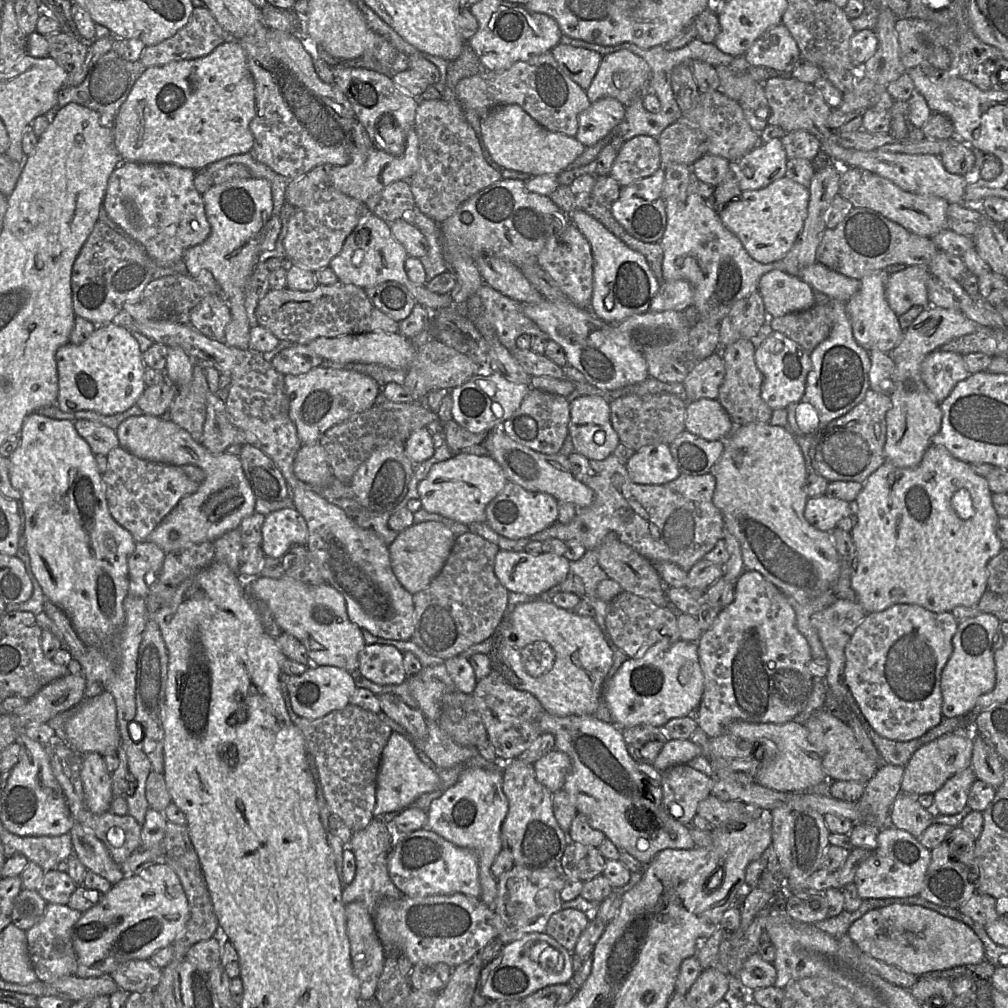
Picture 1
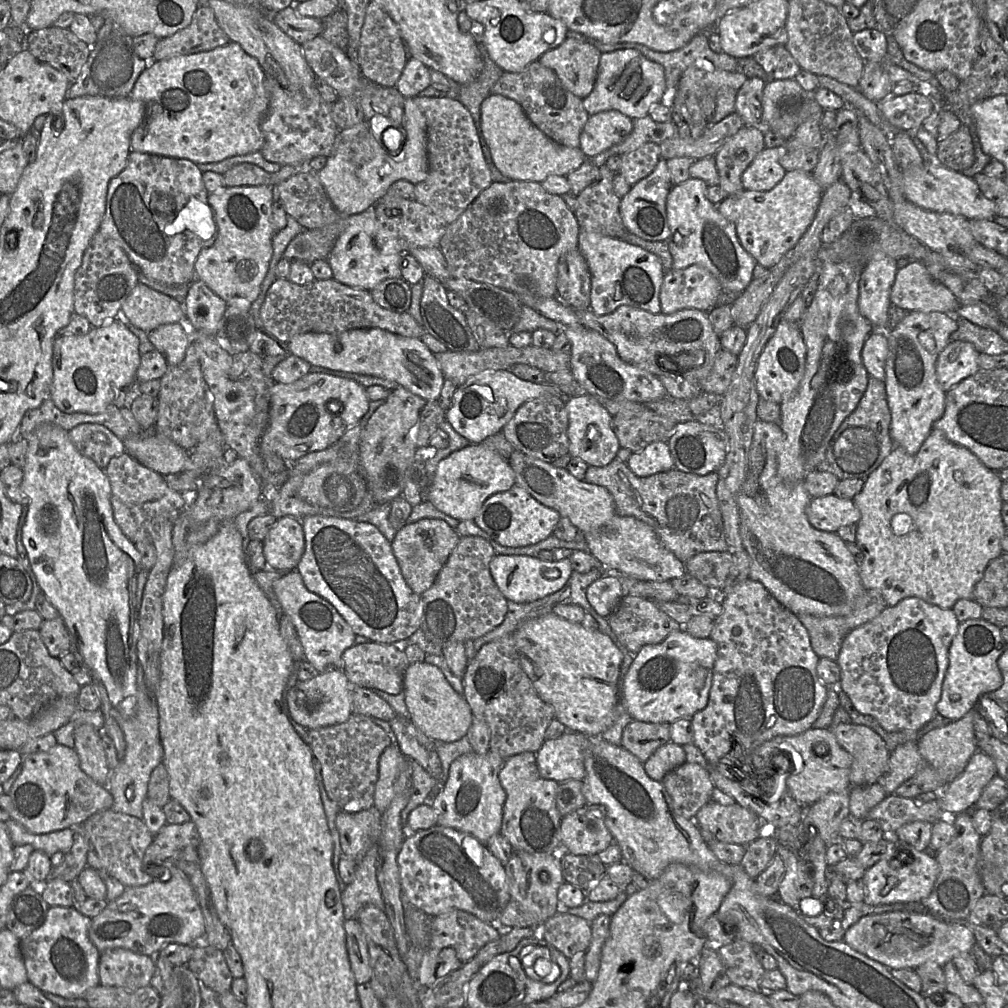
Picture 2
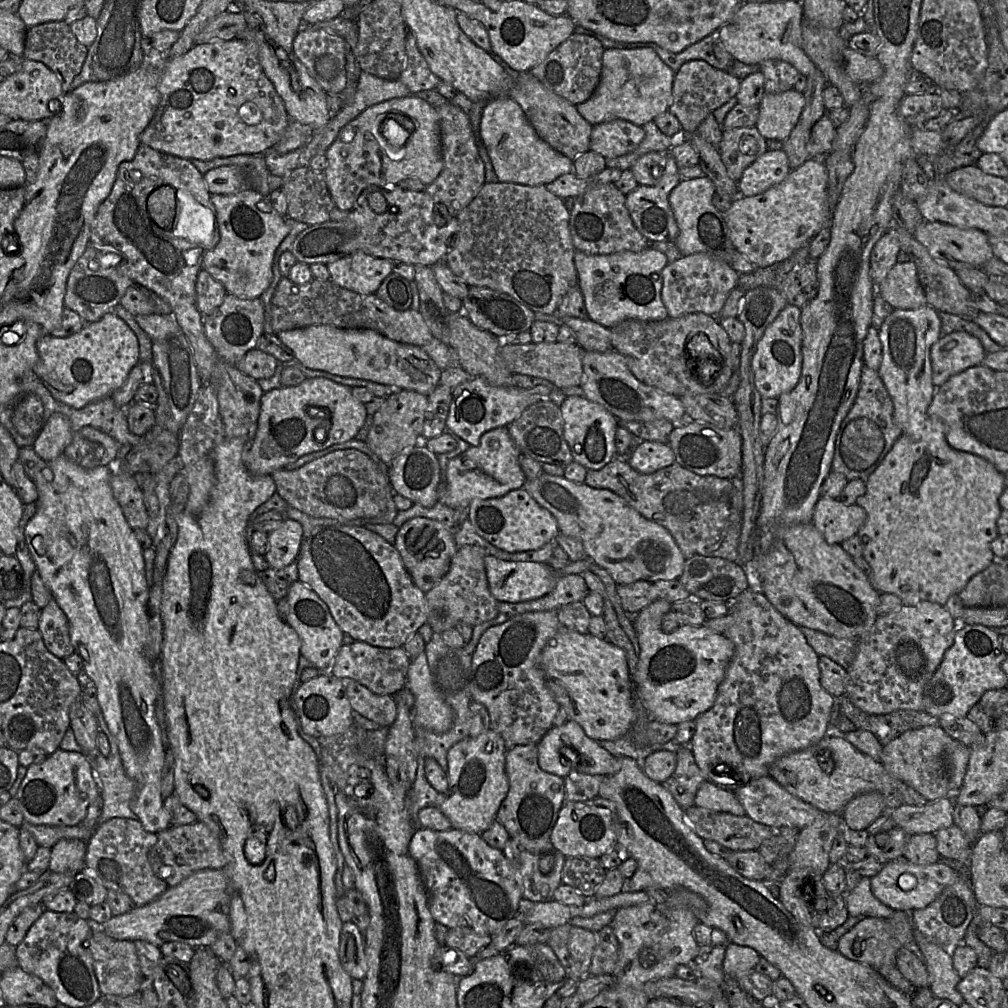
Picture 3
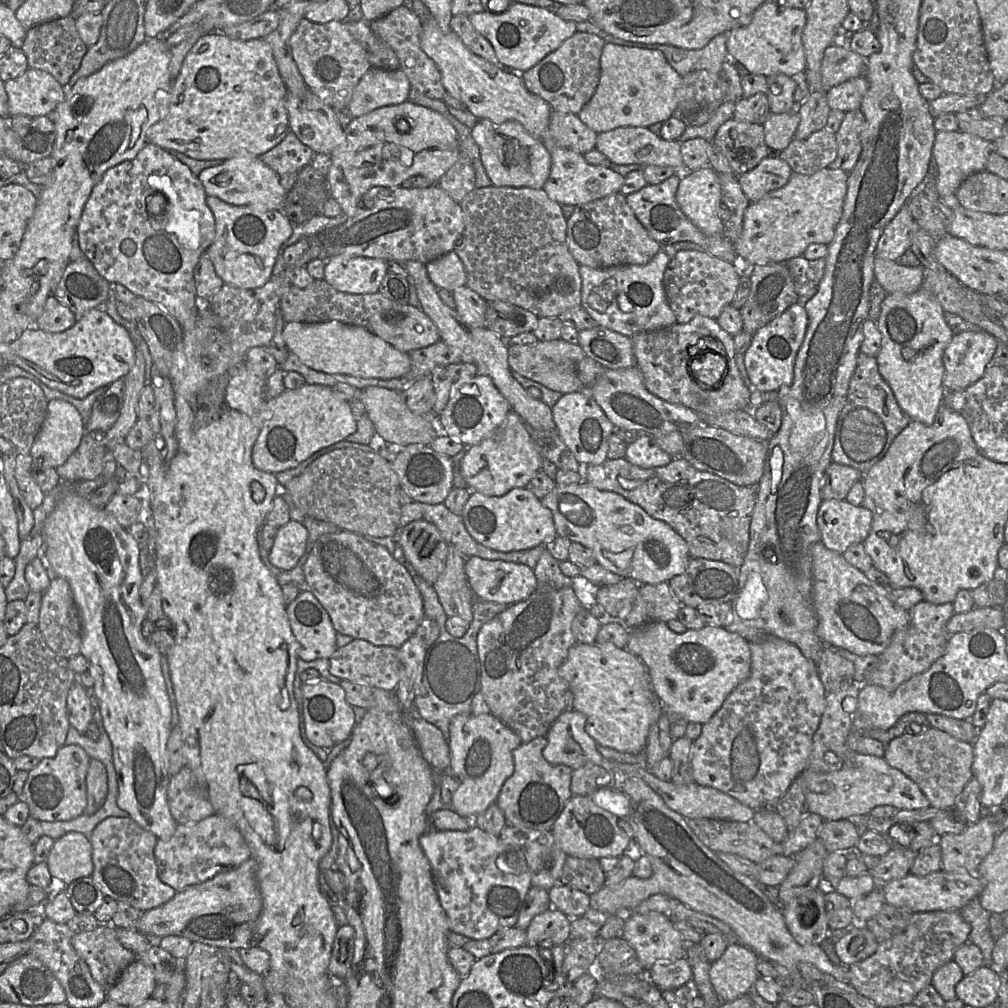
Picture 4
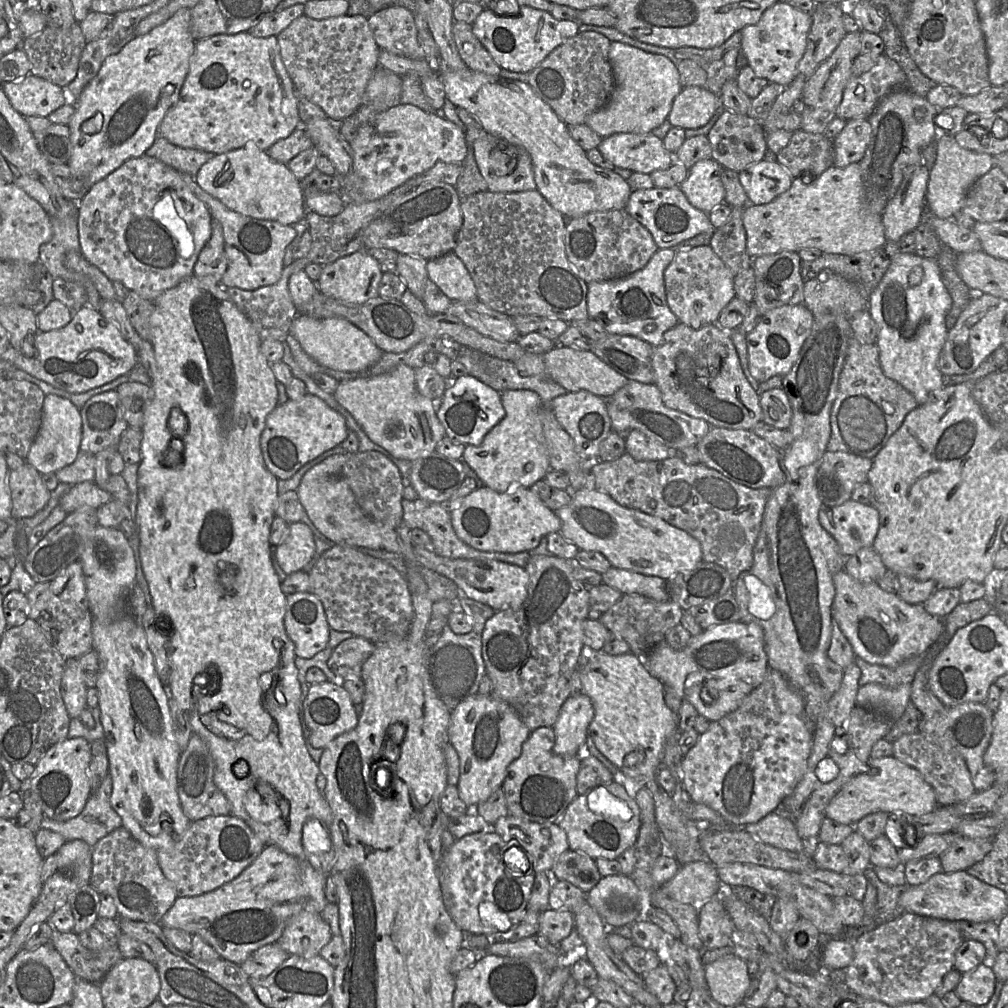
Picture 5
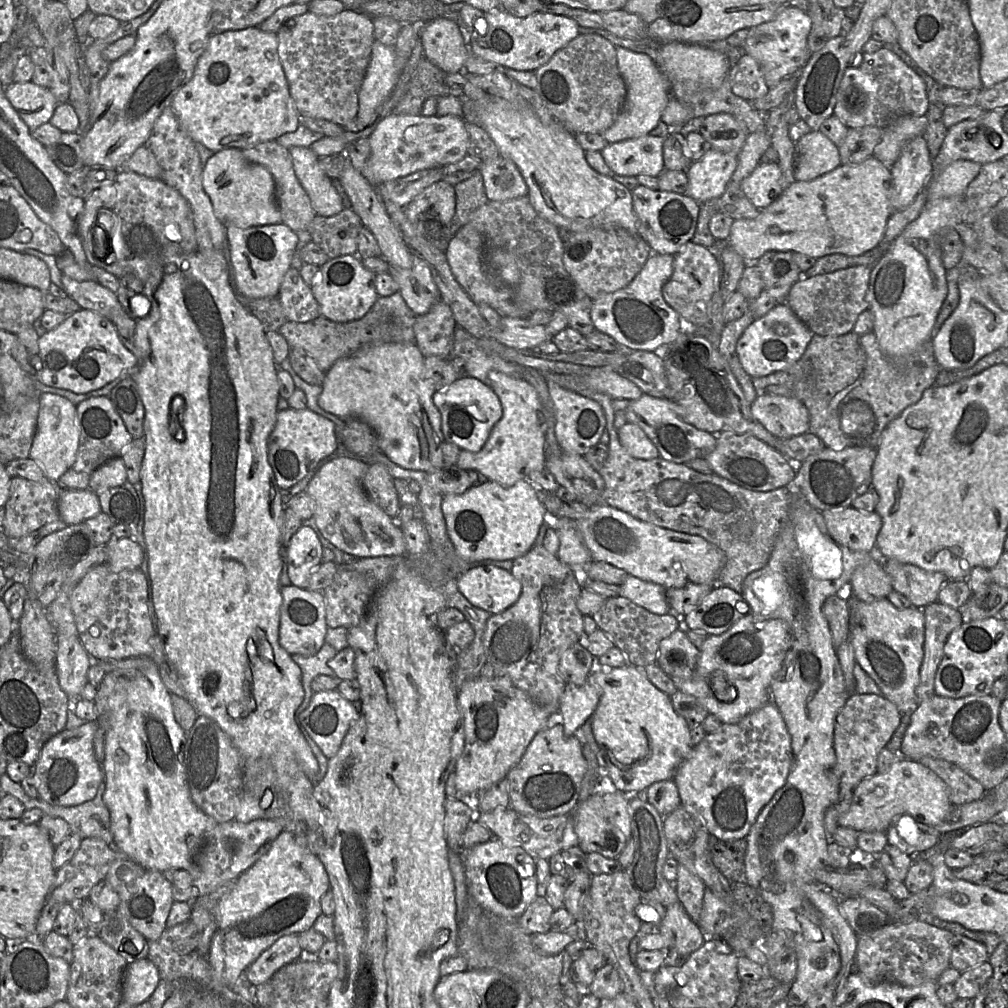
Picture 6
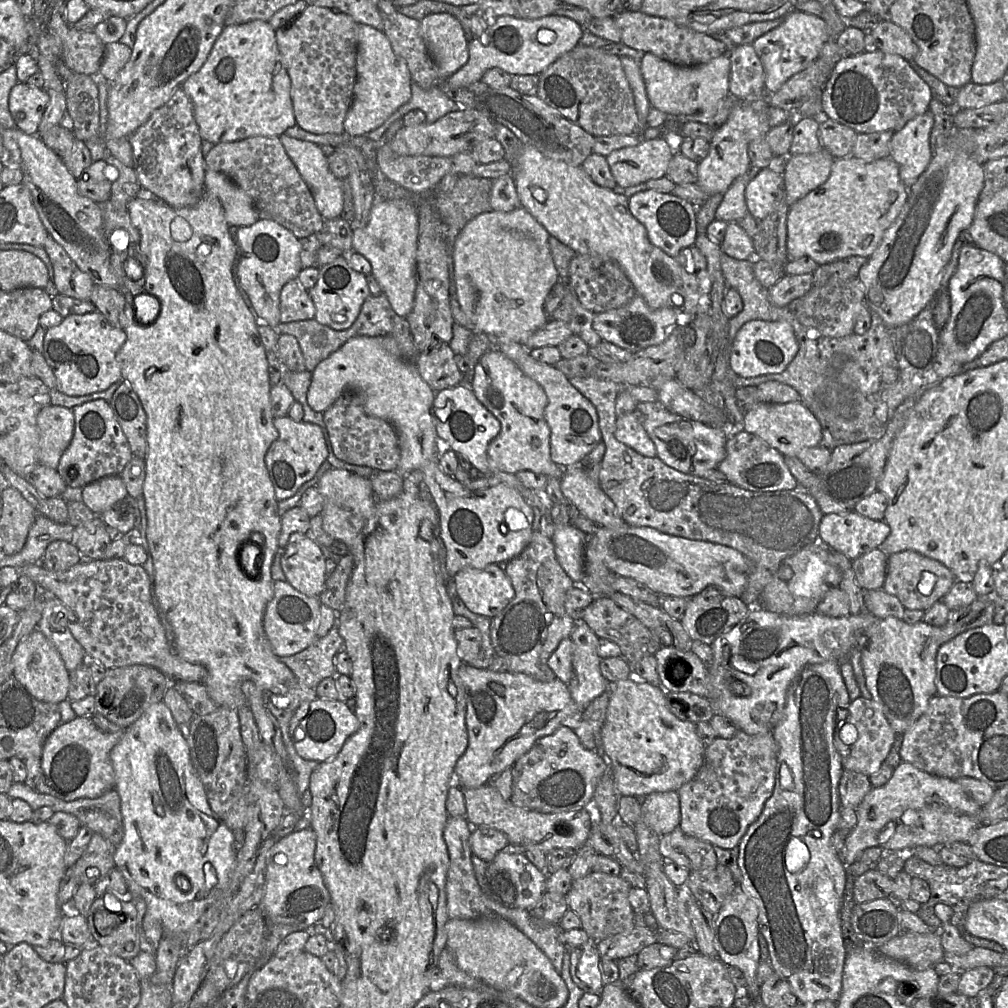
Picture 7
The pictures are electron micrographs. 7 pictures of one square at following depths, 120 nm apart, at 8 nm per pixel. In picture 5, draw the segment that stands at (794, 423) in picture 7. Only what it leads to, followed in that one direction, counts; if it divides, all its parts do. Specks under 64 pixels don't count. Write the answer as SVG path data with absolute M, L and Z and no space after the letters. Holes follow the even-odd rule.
M774 388L759 395L762 422L778 429L787 429L791 422L792 410L782 388Z

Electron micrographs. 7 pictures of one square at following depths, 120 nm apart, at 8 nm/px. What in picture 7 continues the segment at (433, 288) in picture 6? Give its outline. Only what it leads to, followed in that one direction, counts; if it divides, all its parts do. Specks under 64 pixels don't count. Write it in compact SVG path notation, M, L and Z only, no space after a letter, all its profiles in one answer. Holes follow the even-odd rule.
M374 191L374 204L371 209L371 214L367 225L363 228L355 228L353 230L353 241L352 241L352 251L364 256L371 264L372 275L376 278L383 294L389 300L394 311L401 317L406 317L413 308L415 291L417 287L417 270L416 270L416 253L418 247L418 216L417 210L411 199L391 199L391 200L377 200L375 201L375 191Z

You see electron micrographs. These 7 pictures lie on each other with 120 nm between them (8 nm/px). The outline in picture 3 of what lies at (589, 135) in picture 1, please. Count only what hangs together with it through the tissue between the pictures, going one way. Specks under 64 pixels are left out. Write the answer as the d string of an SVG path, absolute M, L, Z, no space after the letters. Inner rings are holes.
M615 119L592 126L589 147L605 159L616 158L634 151L644 137L641 126Z

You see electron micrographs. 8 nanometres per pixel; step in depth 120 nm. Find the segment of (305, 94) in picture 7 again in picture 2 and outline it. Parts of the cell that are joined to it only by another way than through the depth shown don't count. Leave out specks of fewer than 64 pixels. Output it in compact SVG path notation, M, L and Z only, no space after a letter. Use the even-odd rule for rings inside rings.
M321 35L301 45L304 58L318 79L323 80L331 86L338 97L355 99L363 113L366 121L375 115L392 116L398 113L398 119L402 119L405 97L396 87L384 87L375 84L365 78L359 65L354 64L347 56L346 51L338 48L325 40Z

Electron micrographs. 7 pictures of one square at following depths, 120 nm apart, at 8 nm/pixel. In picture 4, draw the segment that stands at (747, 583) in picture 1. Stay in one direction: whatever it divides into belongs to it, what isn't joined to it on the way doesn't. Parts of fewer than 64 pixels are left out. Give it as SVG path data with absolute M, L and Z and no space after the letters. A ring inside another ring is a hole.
M768 636L761 641L751 642L750 650L750 675L728 695L721 708L707 723L703 724L700 736L693 741L691 751L692 777L693 783L720 790L754 810L771 809L774 808L780 798L787 792L793 781L808 765L813 737L819 727L822 714L826 707L826 692L819 677L817 664L806 658L796 645L774 636Z

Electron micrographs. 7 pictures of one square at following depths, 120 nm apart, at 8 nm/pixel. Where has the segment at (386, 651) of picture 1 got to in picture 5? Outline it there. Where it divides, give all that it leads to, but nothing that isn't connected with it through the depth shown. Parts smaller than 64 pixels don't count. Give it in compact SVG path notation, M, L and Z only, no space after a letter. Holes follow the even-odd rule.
M354 636L344 640L333 650L327 665L340 678L361 678L363 664L374 649L373 642Z

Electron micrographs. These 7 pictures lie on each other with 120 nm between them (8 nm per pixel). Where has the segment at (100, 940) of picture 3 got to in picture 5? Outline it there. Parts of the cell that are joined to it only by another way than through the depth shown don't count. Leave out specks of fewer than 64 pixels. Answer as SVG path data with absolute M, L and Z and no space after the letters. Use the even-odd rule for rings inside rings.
M74 931L56 932L51 945L61 954L77 978L100 984L107 973L123 959L117 942L93 951L84 947Z

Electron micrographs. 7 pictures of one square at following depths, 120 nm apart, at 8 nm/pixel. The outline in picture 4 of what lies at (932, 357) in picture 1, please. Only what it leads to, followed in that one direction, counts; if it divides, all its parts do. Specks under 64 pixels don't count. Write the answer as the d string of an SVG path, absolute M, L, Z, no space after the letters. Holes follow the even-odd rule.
M986 331L954 334L942 356L946 391L960 391L979 380L992 364L997 342Z

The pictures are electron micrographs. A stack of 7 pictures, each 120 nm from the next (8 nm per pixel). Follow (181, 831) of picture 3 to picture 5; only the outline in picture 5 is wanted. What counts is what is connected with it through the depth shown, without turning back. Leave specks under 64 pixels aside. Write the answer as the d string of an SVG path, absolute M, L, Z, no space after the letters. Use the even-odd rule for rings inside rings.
M234 815L210 816L191 821L185 833L171 849L157 851L157 859L164 876L174 885L178 897L193 897L213 891L235 879L263 851L266 844L245 821Z

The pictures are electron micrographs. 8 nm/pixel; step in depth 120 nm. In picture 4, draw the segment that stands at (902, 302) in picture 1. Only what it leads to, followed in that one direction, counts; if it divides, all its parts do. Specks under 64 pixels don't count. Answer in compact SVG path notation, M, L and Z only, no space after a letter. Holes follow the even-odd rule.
M875 255L875 280L888 294L912 294L922 288L924 268L918 266L904 266L897 261L886 260Z

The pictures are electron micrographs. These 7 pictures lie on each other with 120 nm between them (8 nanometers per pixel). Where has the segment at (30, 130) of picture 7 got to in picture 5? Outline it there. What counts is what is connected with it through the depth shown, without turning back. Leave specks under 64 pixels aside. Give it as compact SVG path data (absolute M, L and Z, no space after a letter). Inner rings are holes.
M28 74L18 81L4 82L2 87L13 108L24 117L48 117L65 104L63 89L60 86L32 74Z

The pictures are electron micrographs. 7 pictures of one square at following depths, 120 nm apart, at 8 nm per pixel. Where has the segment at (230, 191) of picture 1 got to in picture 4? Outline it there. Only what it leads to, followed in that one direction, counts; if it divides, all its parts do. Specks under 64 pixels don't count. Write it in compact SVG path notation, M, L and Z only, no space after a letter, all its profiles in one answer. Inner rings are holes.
M206 196L215 219L215 239L207 249L216 274L225 284L254 289L265 285L272 276L278 251L292 235L290 221L277 210L260 211L255 207L234 206L217 197Z

